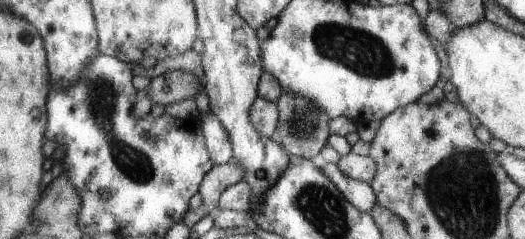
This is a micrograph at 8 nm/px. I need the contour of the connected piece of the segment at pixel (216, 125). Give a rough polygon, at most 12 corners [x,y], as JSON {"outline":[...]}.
{"outline":[[215,113],[199,119],[215,165],[233,159],[233,145]]}

